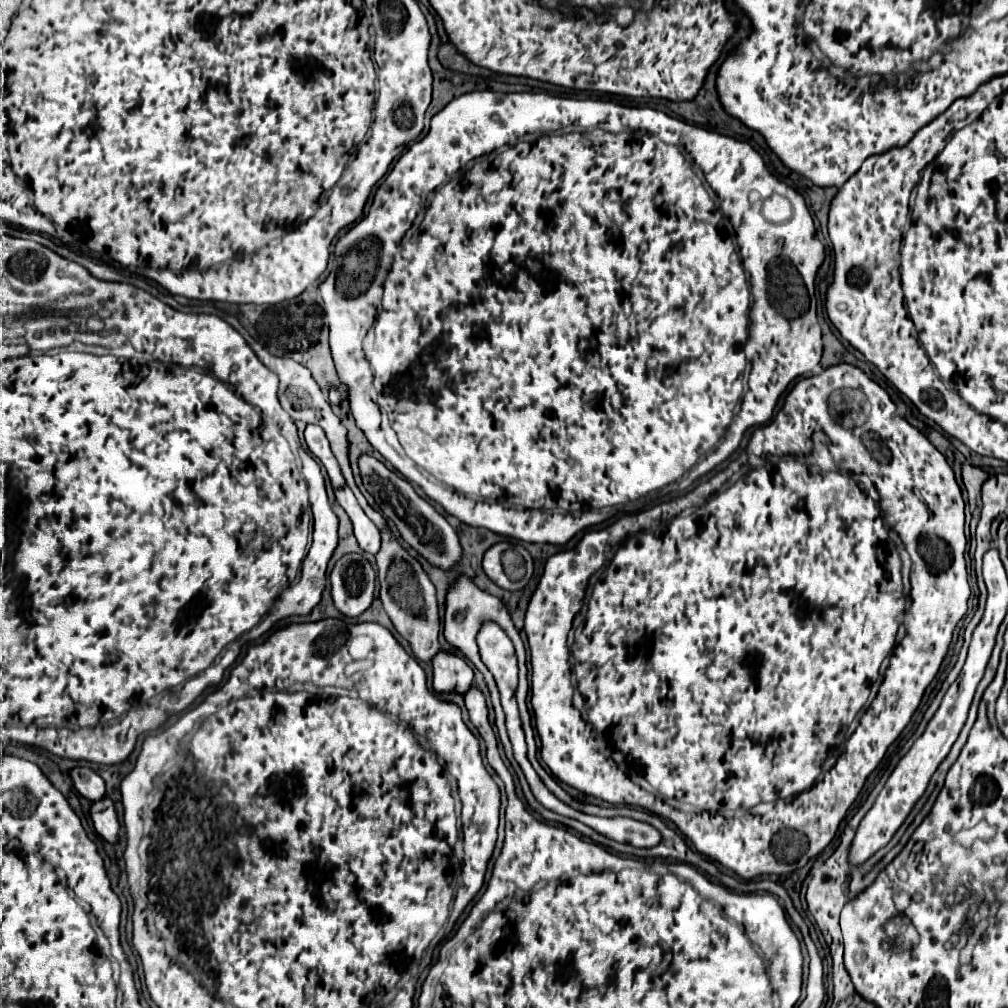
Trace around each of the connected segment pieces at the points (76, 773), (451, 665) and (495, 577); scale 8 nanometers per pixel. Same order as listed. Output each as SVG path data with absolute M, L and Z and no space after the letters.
M72 768L70 776L74 780L74 788L78 790L80 796L84 796L90 802L98 802L102 798L106 798L106 788L104 788L104 780L92 772L90 768Z
M438 652L432 662L434 690L440 694L466 694L466 688L474 684L472 668L460 658L446 652Z
M506 542L494 544L494 546L486 552L486 556L484 556L484 560L482 560L482 566L484 566L486 576L488 576L492 582L496 582L498 586L522 590L522 588L526 586L526 582L512 582L512 580L504 574L504 568L502 568L502 552L508 550L508 548L510 548L510 546L508 546Z

